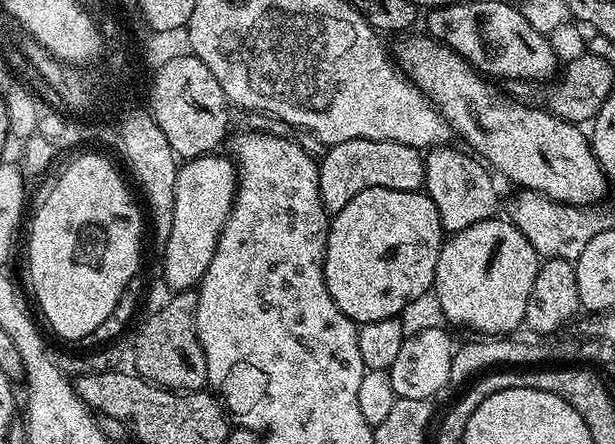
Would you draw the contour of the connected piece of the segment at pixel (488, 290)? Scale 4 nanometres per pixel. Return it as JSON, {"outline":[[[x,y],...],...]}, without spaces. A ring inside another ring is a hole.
{"outline":[[[507,218],[474,222],[466,230],[453,232],[441,243],[434,274],[434,296],[436,292],[440,312],[449,325],[461,324],[472,334],[507,337],[523,325],[526,301],[541,263],[542,257],[526,242],[526,234]]]}

